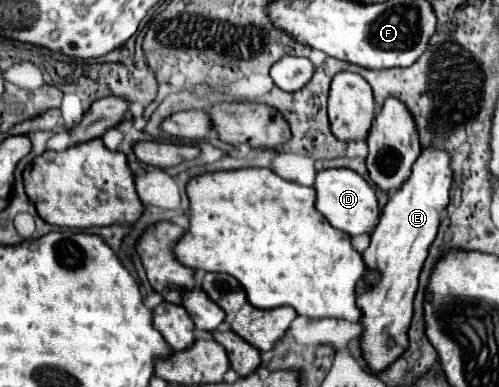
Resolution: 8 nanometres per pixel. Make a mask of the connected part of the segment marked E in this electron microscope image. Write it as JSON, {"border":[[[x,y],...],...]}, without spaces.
{"border":[[[426,145],[422,155],[412,165],[410,177],[390,193],[380,221],[372,233],[368,249],[362,253],[370,269],[380,271],[378,283],[358,293],[358,307],[362,311],[362,353],[372,371],[386,369],[406,351],[406,331],[412,319],[412,301],[418,289],[418,275],[428,257],[428,247],[436,239],[440,215],[448,205],[452,185],[450,155],[444,149]]]}

